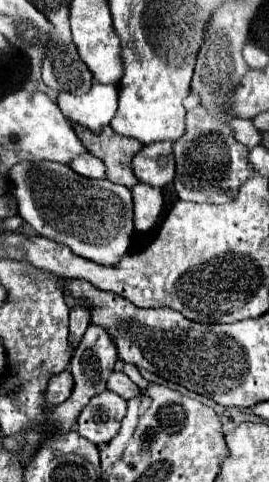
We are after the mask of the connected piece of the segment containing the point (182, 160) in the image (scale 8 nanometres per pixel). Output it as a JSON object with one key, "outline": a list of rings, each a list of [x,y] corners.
{"outline":[[[198,105],[187,112],[187,130],[175,142],[175,190],[181,200],[225,204],[235,200],[241,184],[253,176],[253,168],[247,164],[249,148],[239,144],[231,136],[231,128],[217,116]]]}

